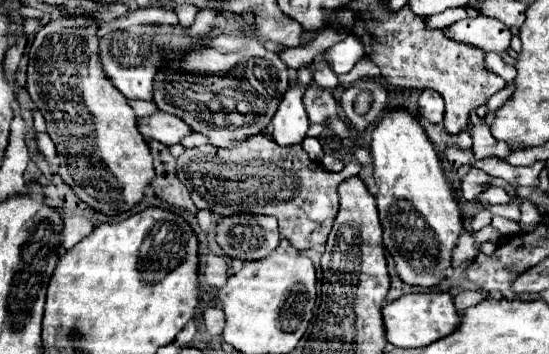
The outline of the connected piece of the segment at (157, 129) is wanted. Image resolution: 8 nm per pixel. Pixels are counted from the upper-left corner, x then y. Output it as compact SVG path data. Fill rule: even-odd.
M156 112L156 114L140 120L140 132L144 138L154 138L166 146L172 146L172 144L178 144L188 134L192 134L194 130L178 116L172 116L166 112Z

